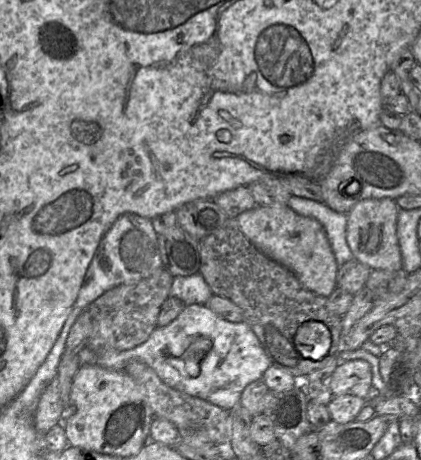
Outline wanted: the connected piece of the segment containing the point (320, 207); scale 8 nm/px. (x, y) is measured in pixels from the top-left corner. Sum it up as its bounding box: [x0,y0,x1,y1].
[287,195,354,267]

